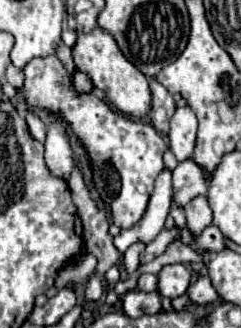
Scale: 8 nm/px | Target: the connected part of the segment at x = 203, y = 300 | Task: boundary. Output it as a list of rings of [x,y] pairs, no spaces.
[[[201,276],[197,278],[197,282],[193,282],[189,286],[189,292],[187,292],[189,300],[193,300],[195,304],[209,304],[209,302],[215,302],[219,298],[217,290],[213,288],[211,280],[207,276]]]

